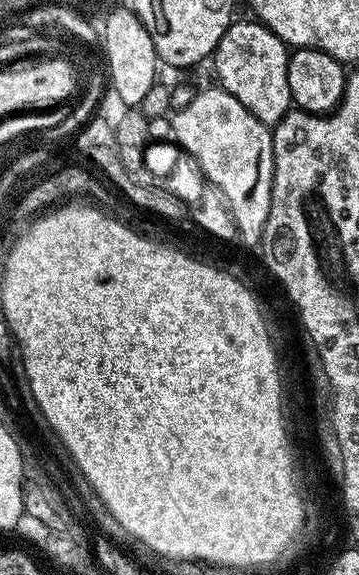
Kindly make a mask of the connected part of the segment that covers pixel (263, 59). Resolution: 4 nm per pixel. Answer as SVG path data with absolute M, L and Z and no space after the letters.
M234 20L229 23L227 32L211 55L211 63L217 69L220 89L235 96L243 108L250 110L263 125L272 128L283 115L289 113L293 101L287 84L291 50L260 21L252 21Z

